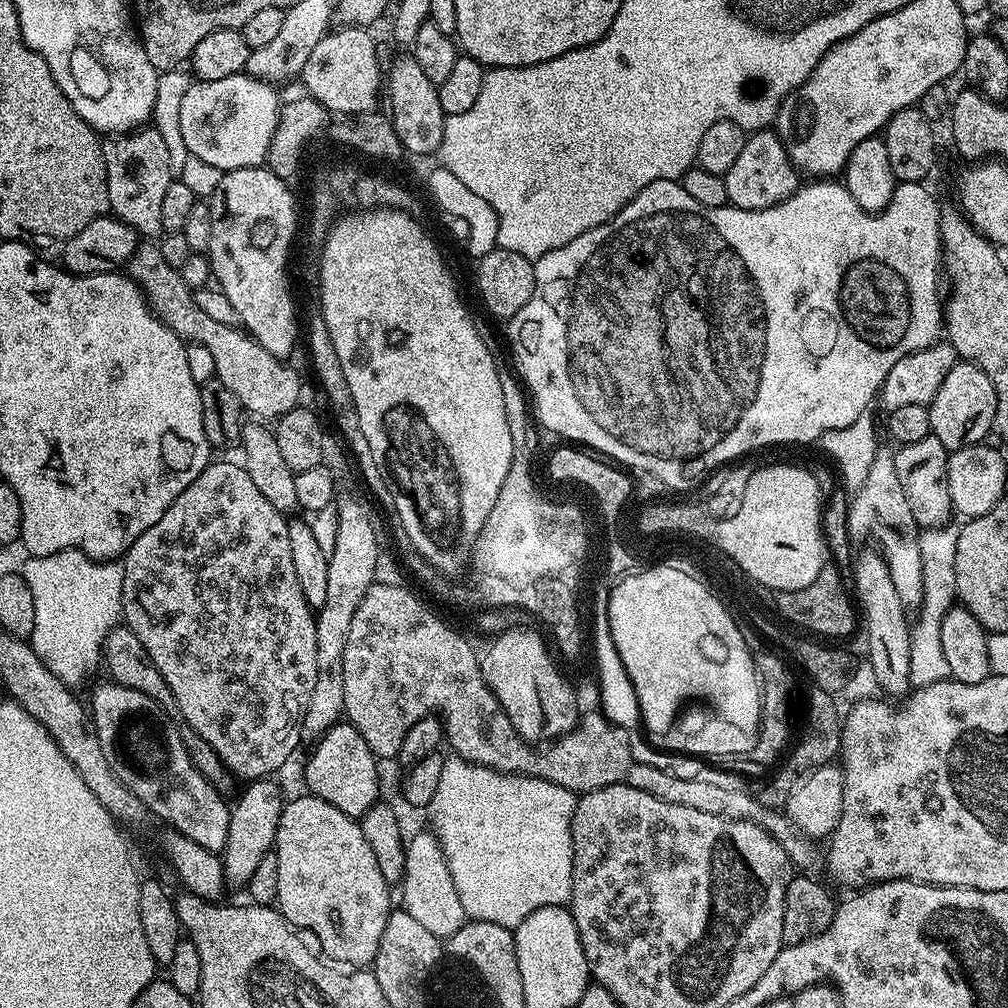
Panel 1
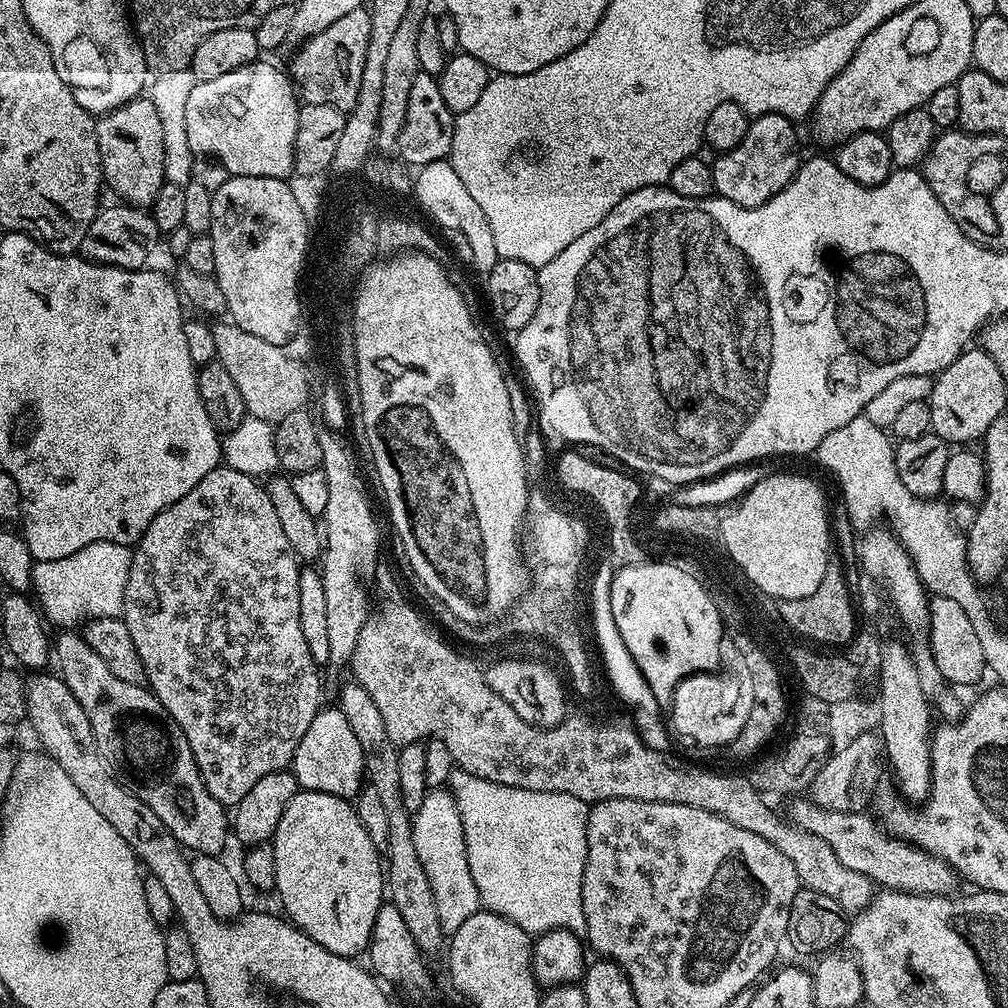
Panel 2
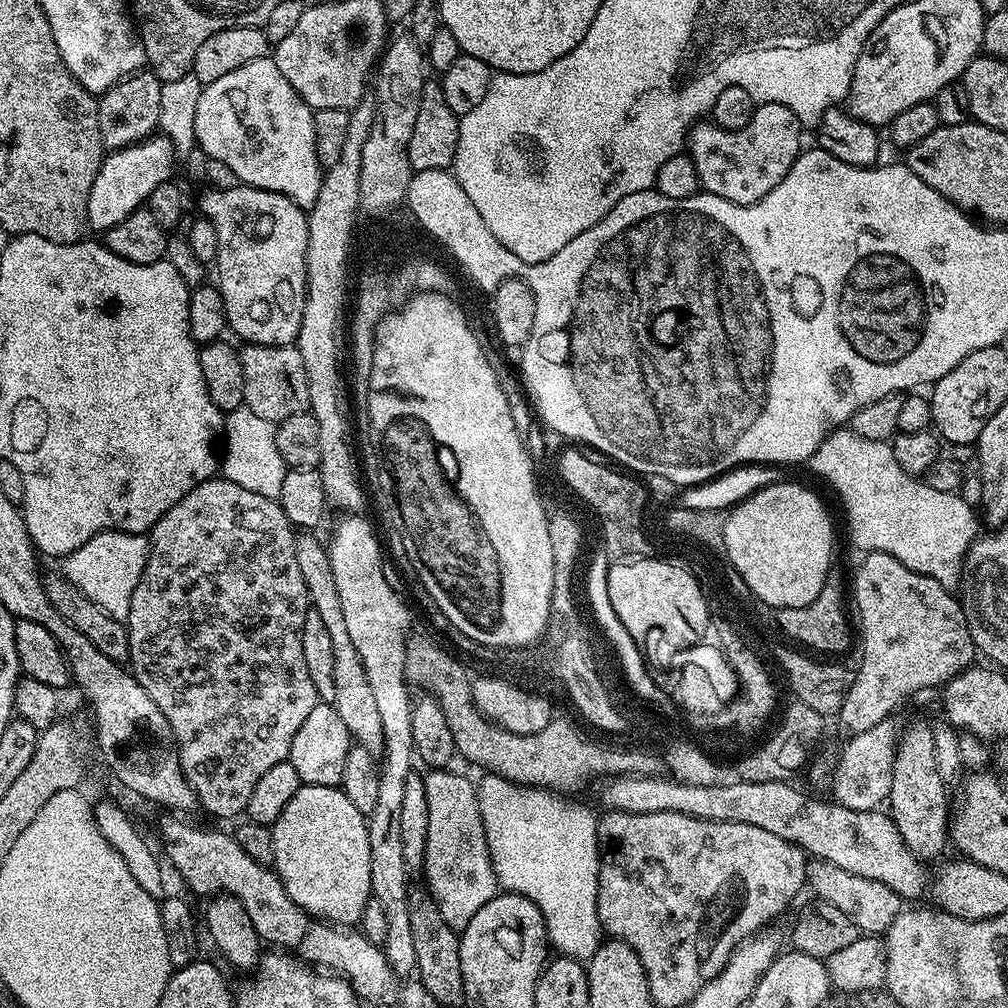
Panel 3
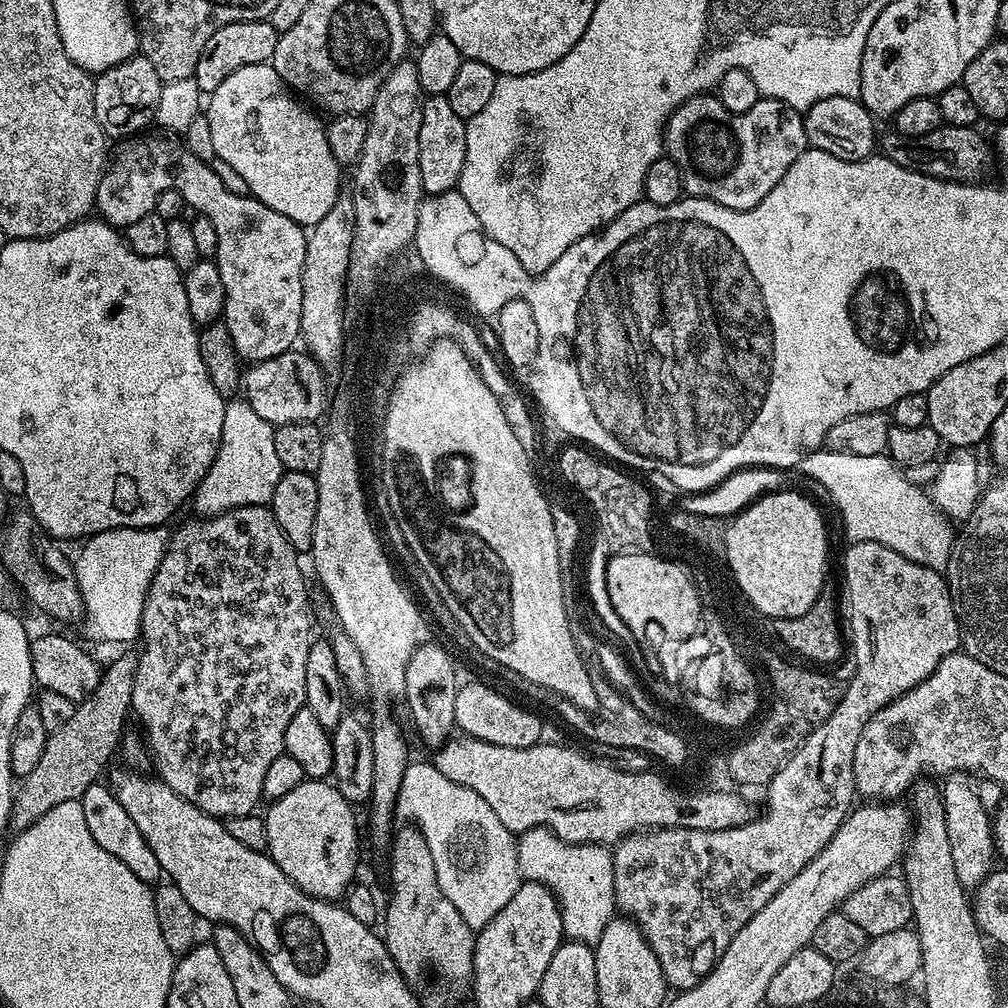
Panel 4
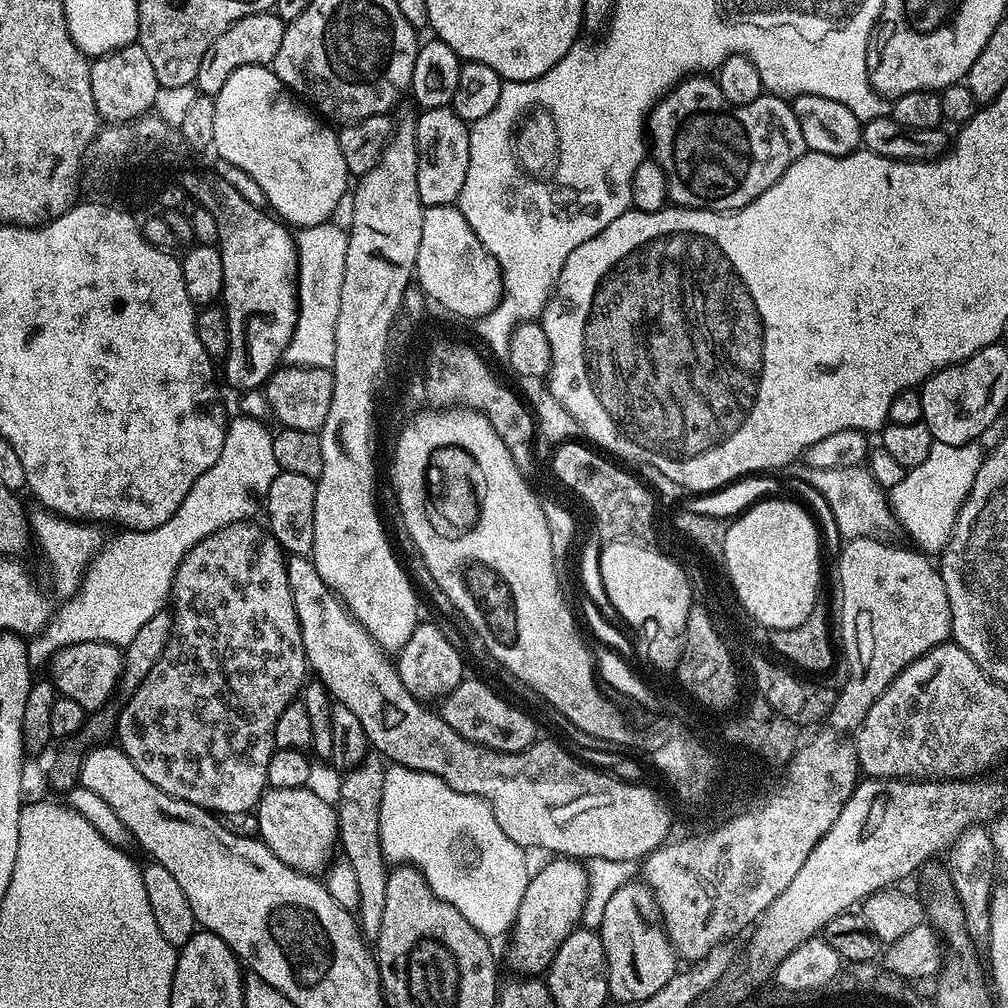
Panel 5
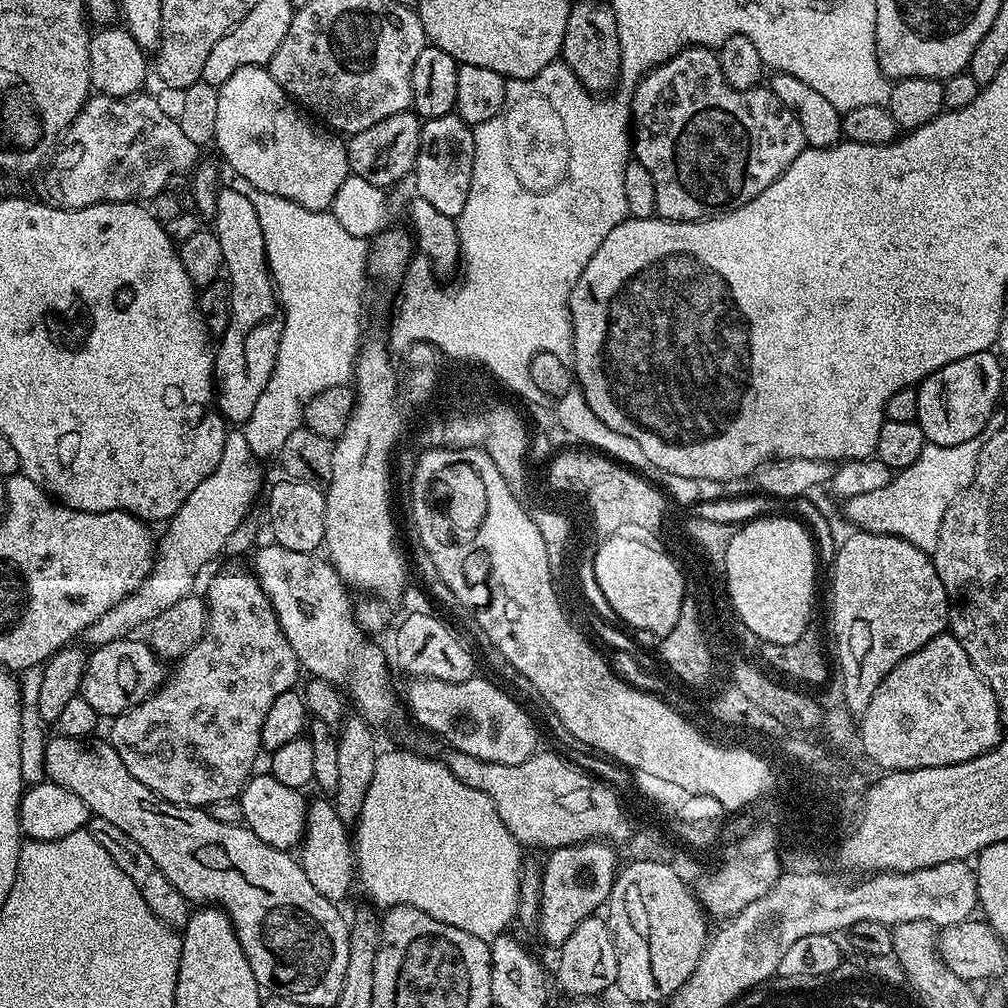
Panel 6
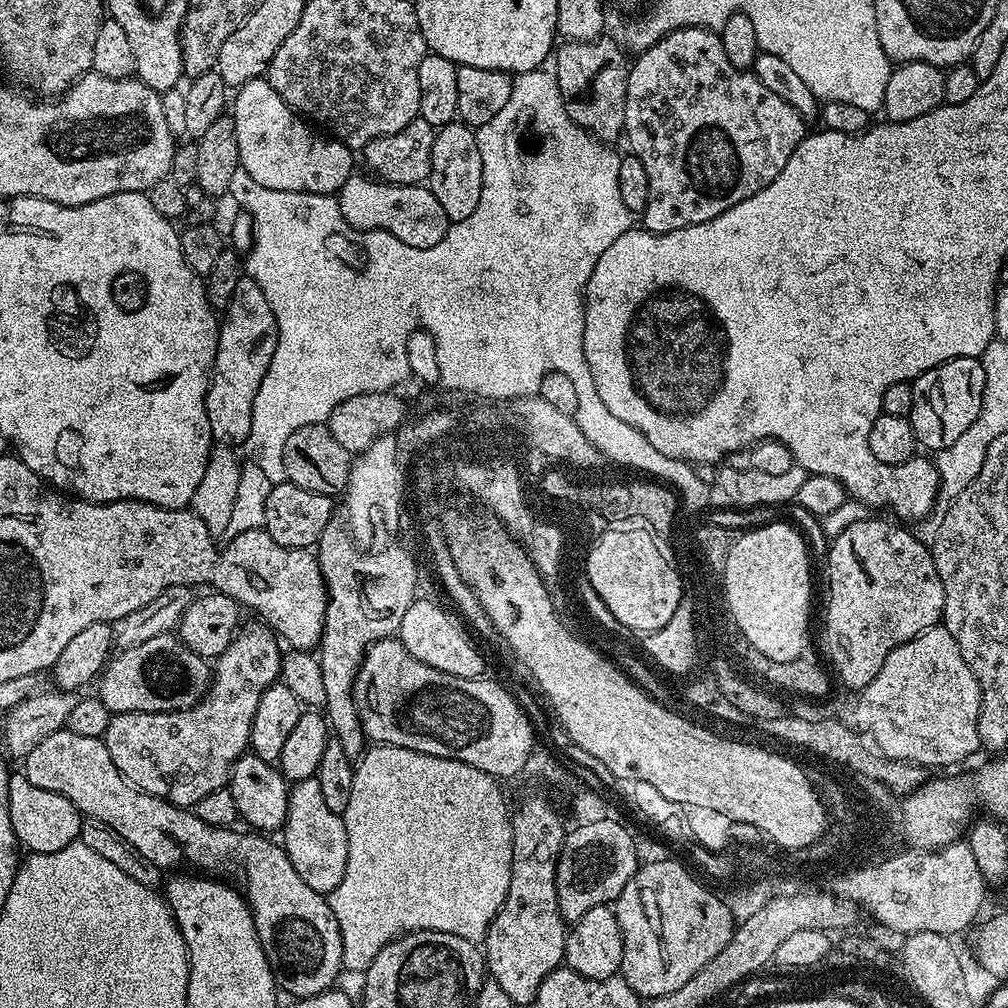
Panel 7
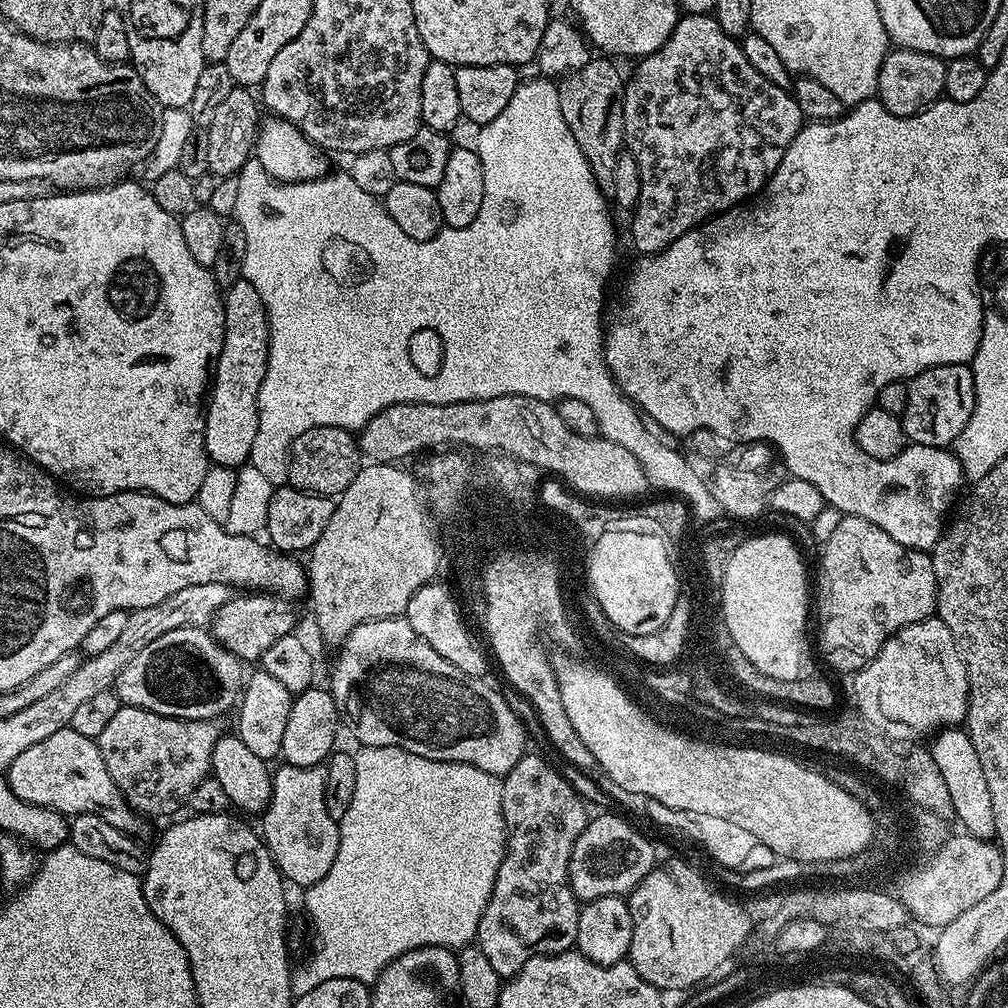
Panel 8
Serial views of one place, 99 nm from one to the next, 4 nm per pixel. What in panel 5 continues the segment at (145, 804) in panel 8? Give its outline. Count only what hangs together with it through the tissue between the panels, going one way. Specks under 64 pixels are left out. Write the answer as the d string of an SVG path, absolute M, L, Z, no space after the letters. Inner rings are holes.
M240 520L237 524L231 524L207 536L198 546L194 546L194 550L178 566L170 597L172 637L162 650L156 665L138 686L138 690L133 696L127 697L125 704L128 705L121 710L120 718L116 722L115 739L118 741L118 747L128 755L130 762L134 762L134 766L142 774L142 778L146 778L146 782L154 782L158 790L170 794L175 800L185 800L220 816L250 812L259 804L260 797L268 788L268 763L274 751L274 726L278 722L278 717L282 715L282 710L286 710L286 706L290 706L301 695L310 672L288 582L286 553L271 532L261 525L260 529L252 523L256 522Z

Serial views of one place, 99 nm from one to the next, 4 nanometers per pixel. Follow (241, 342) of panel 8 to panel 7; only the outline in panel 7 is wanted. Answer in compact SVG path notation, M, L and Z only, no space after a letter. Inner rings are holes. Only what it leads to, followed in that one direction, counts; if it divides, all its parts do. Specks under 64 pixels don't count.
M241 278L238 286L234 286L234 298L230 298L228 307L220 320L216 362L212 366L206 394L206 418L210 422L212 439L217 445L237 446L236 444L243 445L247 441L250 422L254 418L254 398L258 398L262 378L266 378L266 370L270 370L270 358L274 358L277 342L278 326L274 318L274 310L270 310L270 302L266 302L266 294L262 294L256 280Z

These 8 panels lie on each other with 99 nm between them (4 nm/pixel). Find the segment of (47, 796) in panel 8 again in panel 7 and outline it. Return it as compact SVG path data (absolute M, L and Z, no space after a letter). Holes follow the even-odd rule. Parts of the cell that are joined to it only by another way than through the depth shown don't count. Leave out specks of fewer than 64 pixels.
M61 730L50 734L50 738L42 738L42 742L38 742L38 746L34 746L34 750L30 750L28 756L23 757L22 771L34 786L38 786L42 790L54 790L58 794L62 794L66 798L70 798L70 802L74 802L74 806L80 811L81 817L89 820L101 820L106 822L106 826L110 826L118 834L122 834L122 838L126 838L126 842L130 842L130 846L137 848L145 858L150 858L150 862L154 862L154 866L158 866L161 870L168 868L176 868L179 864L188 863L192 870L199 870L204 874L224 874L220 872L228 872L231 868L236 868L238 875L244 879L243 895L248 902L248 909L252 912L254 918L254 926L258 930L258 938L262 942L262 950L266 954L266 958L270 962L270 970L276 979L276 987L281 993L289 992L292 998L303 998L305 996L317 996L323 992L329 991L333 987L332 984L336 980L336 975L342 972L344 968L344 951L342 950L342 934L338 922L334 918L334 914L330 910L327 899L321 893L310 890L310 886L306 886L306 882L302 882L302 878L298 878L298 870L294 870L294 866L290 863L290 858L284 853L283 847L279 843L276 844L264 834L257 834L255 831L236 832L232 828L219 828L218 826L210 826L206 822L202 822L202 818L196 816L195 811L187 808L178 808L168 800L163 800L157 796L151 796L145 792L141 792L133 784L127 780L118 770L118 766L114 766L114 762L110 758L110 750L106 750L103 739L101 738L82 738L82 734L74 734L67 730Z

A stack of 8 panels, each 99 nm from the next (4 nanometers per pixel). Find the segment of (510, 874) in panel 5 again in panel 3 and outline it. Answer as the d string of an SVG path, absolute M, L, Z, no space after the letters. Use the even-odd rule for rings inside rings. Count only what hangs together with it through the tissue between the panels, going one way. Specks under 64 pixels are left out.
M432 770L424 776L430 826L422 875L428 879L427 891L436 901L442 918L452 928L462 930L490 898L498 895L498 885L488 856L480 807L476 805L476 784L452 771Z

